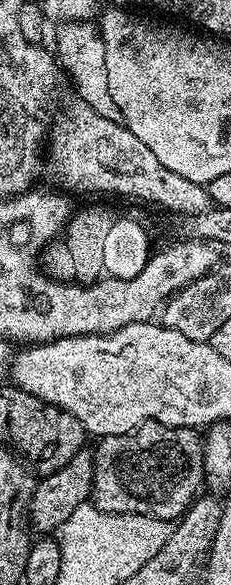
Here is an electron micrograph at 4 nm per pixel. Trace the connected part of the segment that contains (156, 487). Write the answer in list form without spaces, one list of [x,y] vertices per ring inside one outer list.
[[[145,422],[130,432],[101,438],[96,444],[97,447],[92,451],[94,481],[90,501],[100,511],[119,515],[149,515],[155,519],[176,521],[205,486],[204,439],[199,430]]]

